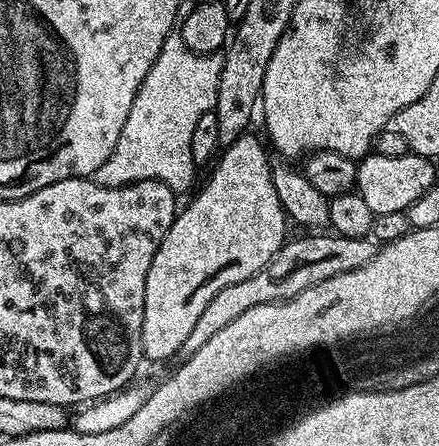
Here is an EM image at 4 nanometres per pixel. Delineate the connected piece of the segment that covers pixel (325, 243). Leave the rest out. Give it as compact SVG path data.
M303 233L300 239L288 238L282 249L260 271L253 273L253 277L245 277L245 281L237 281L237 285L225 285L221 293L213 296L213 301L205 305L197 325L193 325L193 333L185 337L178 358L193 357L201 345L207 344L220 329L225 329L225 325L237 321L241 313L253 309L253 305L284 303L313 285L321 285L321 281L329 281L329 277L337 277L337 273L349 273L351 269L365 265L374 257L376 250L376 244L370 238L358 239L334 233Z

